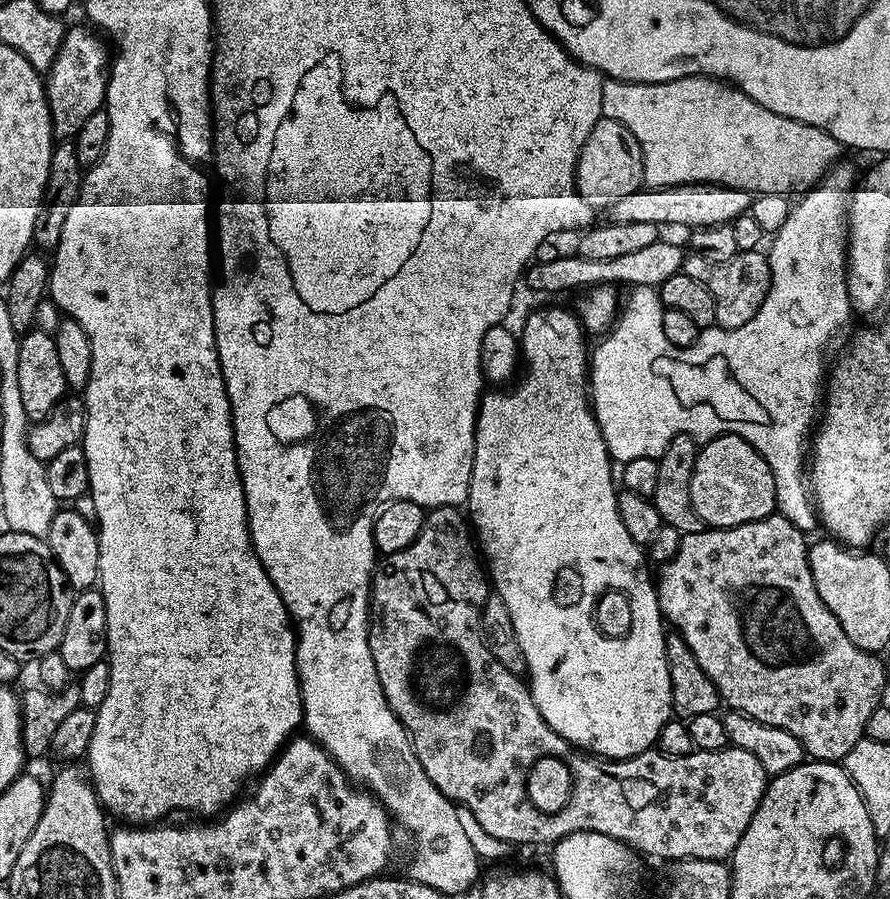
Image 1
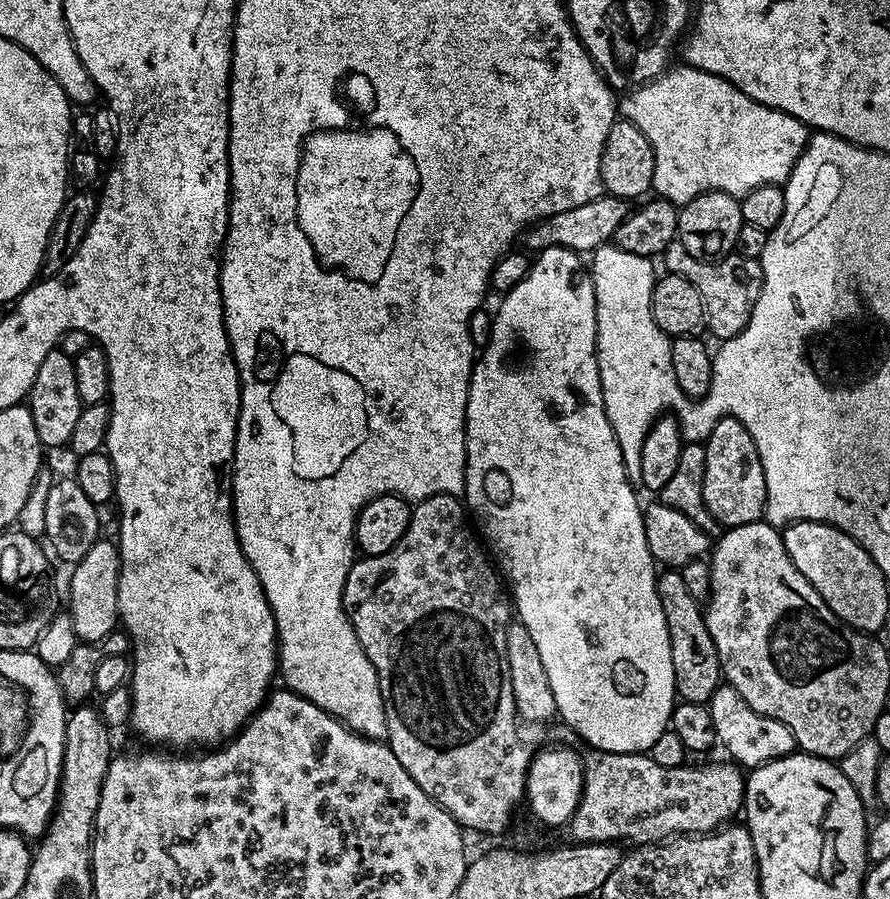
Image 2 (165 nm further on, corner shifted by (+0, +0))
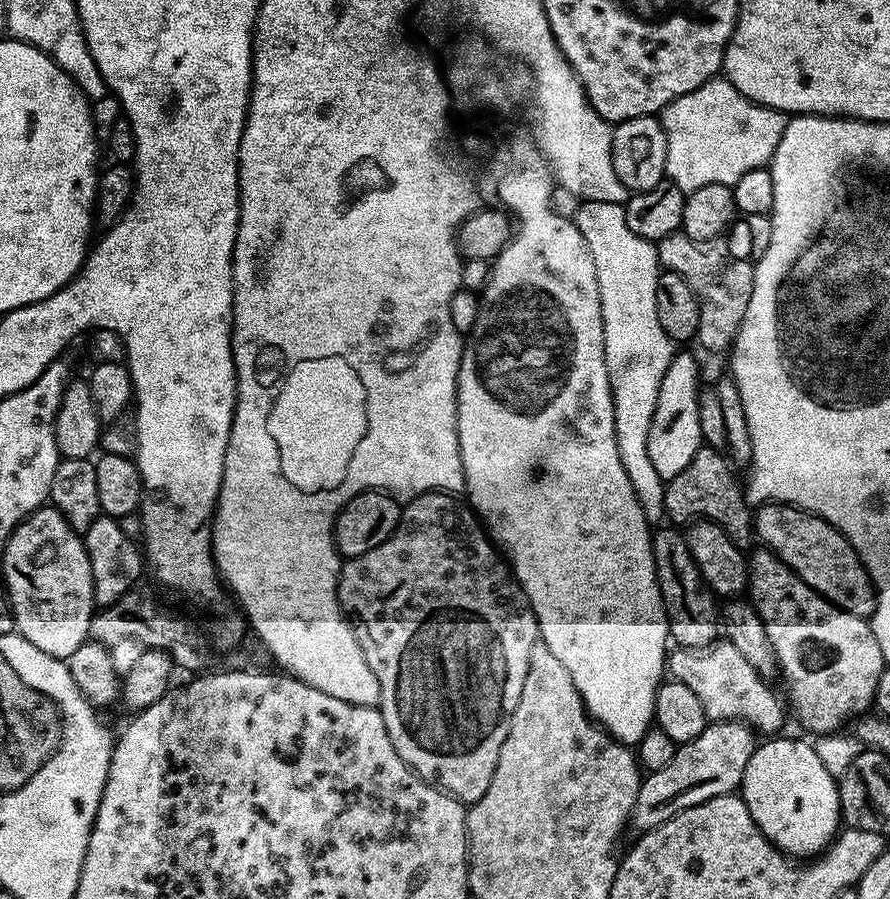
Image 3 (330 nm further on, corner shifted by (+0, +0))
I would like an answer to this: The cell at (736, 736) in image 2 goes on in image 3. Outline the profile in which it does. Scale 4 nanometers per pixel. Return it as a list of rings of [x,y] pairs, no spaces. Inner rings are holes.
[[[726,638],[717,639],[704,648],[673,647],[666,656],[666,668],[675,679],[680,680],[702,702],[702,710],[708,715],[709,721],[739,720],[747,724],[757,733],[776,734],[784,724],[786,704],[772,693],[772,684],[763,680],[746,662],[746,657],[734,650],[734,646]]]

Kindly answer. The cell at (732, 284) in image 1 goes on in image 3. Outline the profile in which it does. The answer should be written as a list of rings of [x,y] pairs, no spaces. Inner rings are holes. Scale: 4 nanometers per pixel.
[[[683,230],[672,232],[656,244],[656,256],[661,265],[669,272],[677,272],[694,290],[696,301],[700,307],[698,330],[695,343],[701,344],[708,352],[727,353],[736,343],[736,335],[742,326],[742,318],[746,318],[746,306],[750,306],[750,294],[754,290],[754,264],[743,255],[735,256],[720,240],[698,242],[691,240]]]

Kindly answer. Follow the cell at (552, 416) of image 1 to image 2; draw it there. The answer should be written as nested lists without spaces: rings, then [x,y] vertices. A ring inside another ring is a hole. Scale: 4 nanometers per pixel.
[[[544,248],[531,261],[531,268],[525,277],[509,292],[503,293],[501,300],[504,301],[494,311],[488,342],[479,349],[472,366],[472,377],[468,380],[468,405],[464,419],[468,457],[463,499],[478,528],[480,523],[482,536],[484,531],[487,551],[494,557],[503,579],[510,585],[510,596],[519,623],[530,630],[530,638],[534,638],[534,646],[538,646],[542,666],[546,666],[546,678],[550,678],[550,690],[554,690],[559,719],[564,719],[592,748],[600,748],[604,752],[644,754],[670,728],[672,710],[678,700],[674,662],[670,658],[666,614],[656,589],[658,564],[652,559],[647,545],[642,504],[636,501],[636,492],[632,489],[635,487],[624,469],[618,438],[614,438],[614,430],[606,418],[596,361],[596,295],[591,271],[585,261],[583,264],[580,260],[583,260],[581,253],[571,252],[568,248]]]

